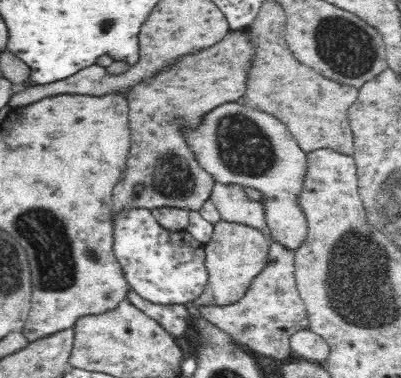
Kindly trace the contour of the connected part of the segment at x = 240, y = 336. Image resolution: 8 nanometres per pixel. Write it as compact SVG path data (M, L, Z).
M272 241L271 258L266 261L263 271L257 274L255 279L251 279L250 289L238 302L229 306L200 306L202 317L219 327L223 332L228 333L236 342L242 343L247 348L259 355L265 356L273 361L287 362L295 357L290 347L290 337L302 330L310 330L308 314L301 300L298 288L296 287L295 271L295 251L285 248L285 246Z

